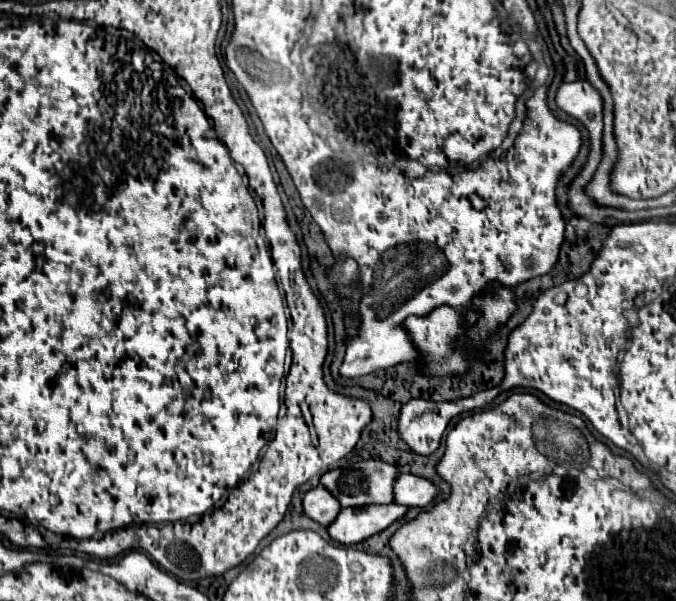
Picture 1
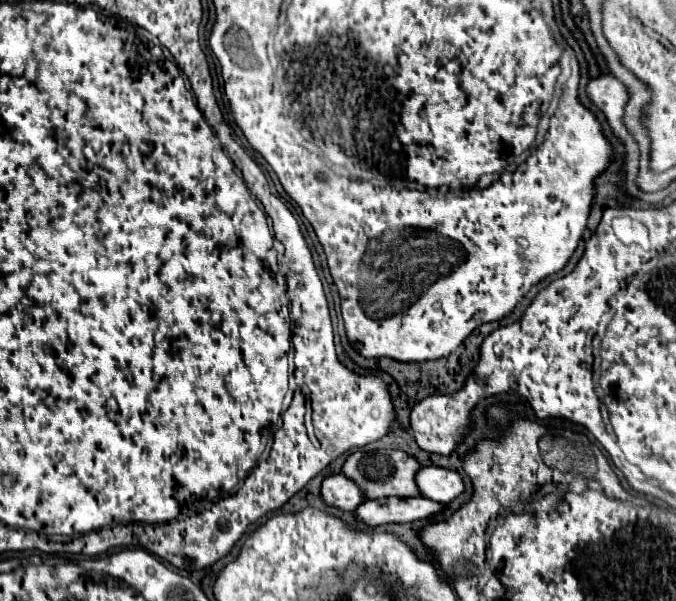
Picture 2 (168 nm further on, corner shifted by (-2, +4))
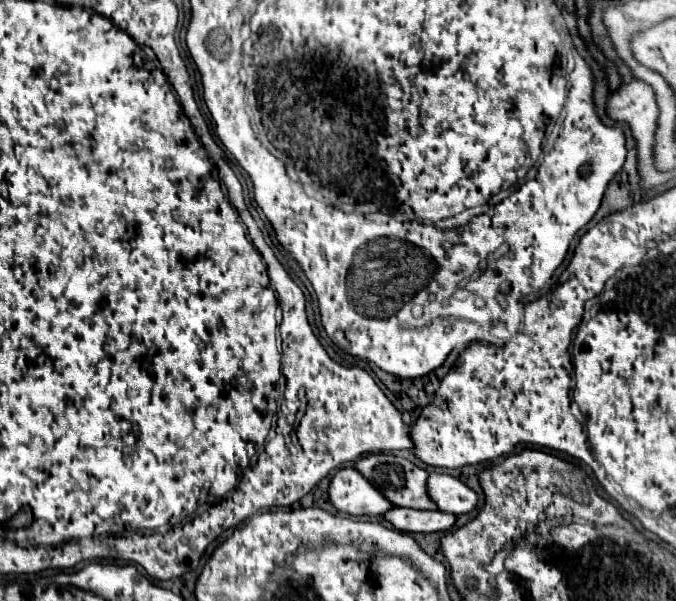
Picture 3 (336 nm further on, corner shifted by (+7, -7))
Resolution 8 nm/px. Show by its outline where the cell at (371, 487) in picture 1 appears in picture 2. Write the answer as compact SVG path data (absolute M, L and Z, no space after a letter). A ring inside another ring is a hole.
M386 449L386 451L354 451L344 467L342 473L346 477L352 477L352 481L356 481L356 485L360 485L360 493L364 493L364 499L380 499L380 497L416 497L418 495L418 487L414 483L414 475L420 469L418 461L410 455L406 455L404 451L394 451L394 449Z

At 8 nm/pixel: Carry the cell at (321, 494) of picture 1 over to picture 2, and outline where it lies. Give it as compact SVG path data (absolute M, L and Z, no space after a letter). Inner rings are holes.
M342 473L326 477L322 481L320 495L328 507L336 507L340 511L354 511L362 503L362 493L354 485L354 481L350 481Z

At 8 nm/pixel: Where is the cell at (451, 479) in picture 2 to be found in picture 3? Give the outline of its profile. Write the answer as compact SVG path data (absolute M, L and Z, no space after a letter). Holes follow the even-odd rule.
M433 472L429 476L429 496L437 502L439 510L451 514L467 514L477 506L477 494L461 480L449 474Z

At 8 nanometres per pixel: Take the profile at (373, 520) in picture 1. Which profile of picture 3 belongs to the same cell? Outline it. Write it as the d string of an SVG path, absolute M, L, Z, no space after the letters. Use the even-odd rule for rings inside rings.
M393 508L385 518L403 532L445 532L449 530L457 516L441 510L413 510L413 508Z

